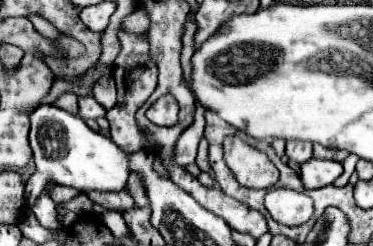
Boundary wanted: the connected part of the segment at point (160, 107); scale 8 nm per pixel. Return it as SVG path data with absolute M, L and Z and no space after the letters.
M169 94L165 98L159 98L159 102L151 106L151 122L155 122L157 126L177 124L177 102L173 102Z

